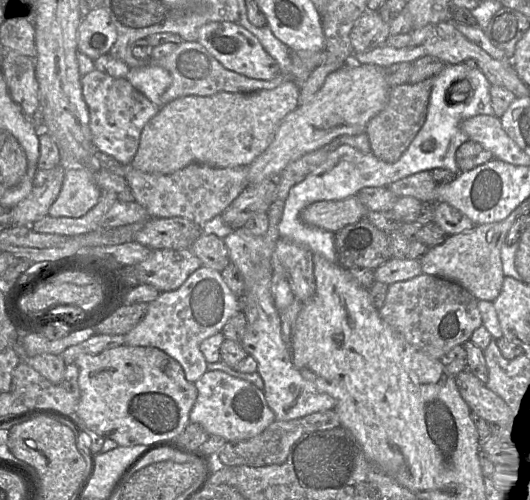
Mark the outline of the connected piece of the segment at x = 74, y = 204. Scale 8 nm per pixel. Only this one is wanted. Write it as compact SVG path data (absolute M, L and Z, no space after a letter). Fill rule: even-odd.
M69 166L60 193L51 205L48 215L82 217L98 203L100 196L101 190L94 181L91 168Z

